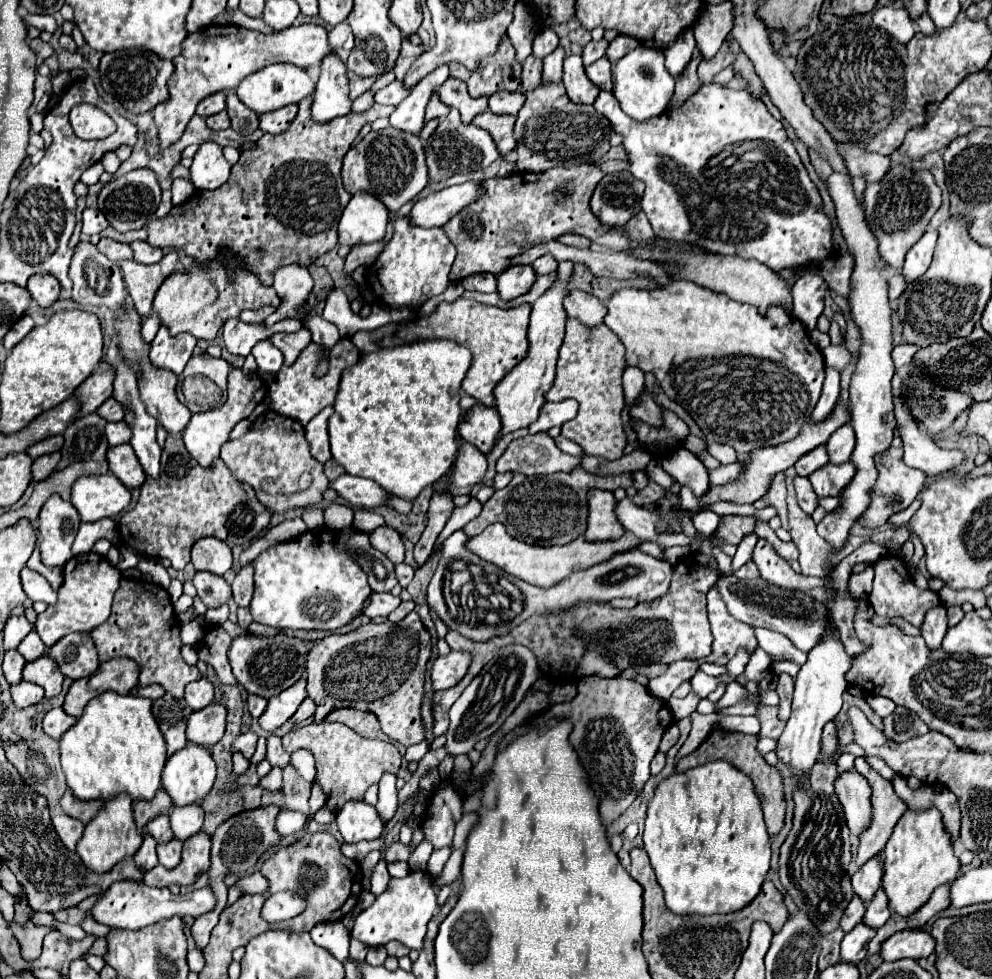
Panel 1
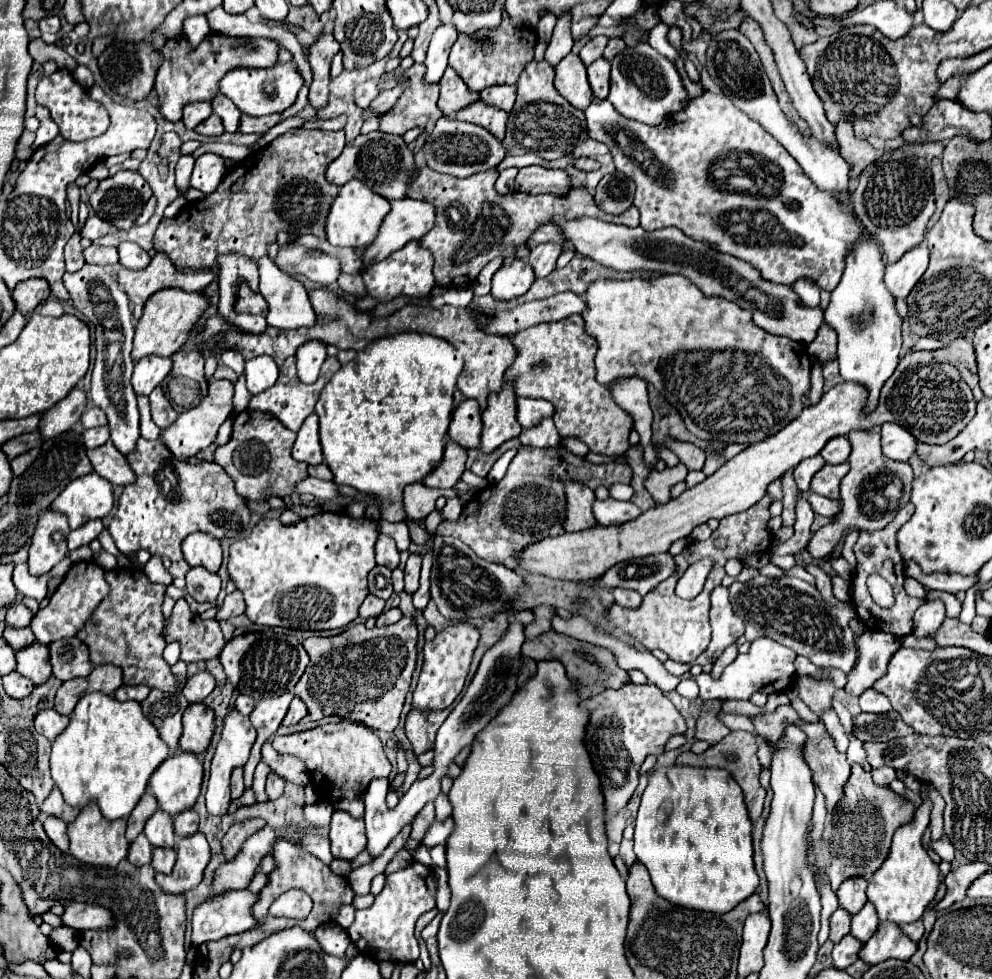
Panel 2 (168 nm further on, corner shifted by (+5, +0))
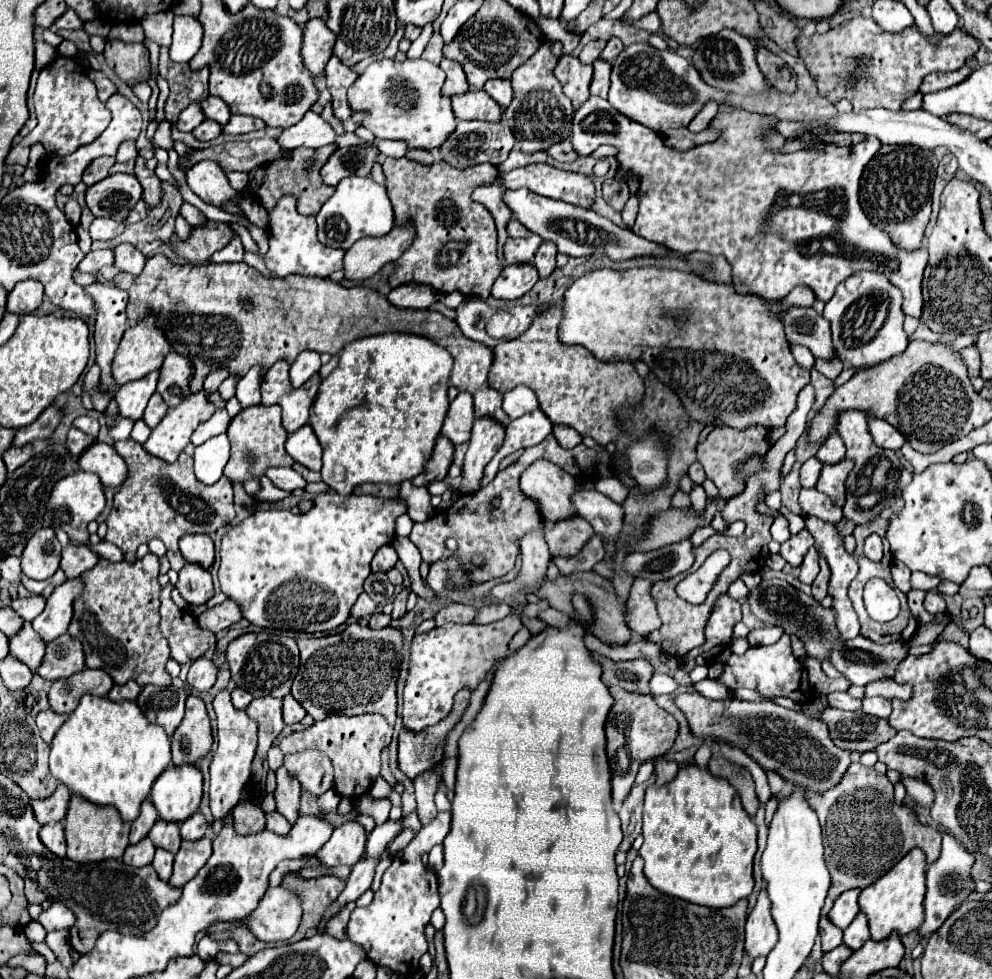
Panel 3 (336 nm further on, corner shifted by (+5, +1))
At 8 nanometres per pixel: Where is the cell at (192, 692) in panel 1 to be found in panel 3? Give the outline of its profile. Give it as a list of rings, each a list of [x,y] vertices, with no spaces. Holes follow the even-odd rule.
[[[200,657],[188,671],[188,685],[196,691],[208,691],[216,683],[216,673],[218,669],[214,667],[214,663],[206,657]]]

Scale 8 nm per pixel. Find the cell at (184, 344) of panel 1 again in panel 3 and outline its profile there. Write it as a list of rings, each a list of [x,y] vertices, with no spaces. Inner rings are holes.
[[[152,371],[134,383],[122,385],[116,391],[116,401],[118,401],[120,413],[134,421],[140,419],[150,395],[156,391],[156,383],[158,383],[158,371]]]

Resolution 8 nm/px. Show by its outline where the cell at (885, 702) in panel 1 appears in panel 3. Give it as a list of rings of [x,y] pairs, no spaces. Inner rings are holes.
[[[864,697],[862,699],[862,709],[864,709],[864,713],[880,717],[880,719],[888,719],[890,713],[892,713],[892,705],[884,697]]]

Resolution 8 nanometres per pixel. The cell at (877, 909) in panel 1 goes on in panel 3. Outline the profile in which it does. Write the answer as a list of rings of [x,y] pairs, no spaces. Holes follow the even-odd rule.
[[[858,913],[858,917],[844,929],[844,945],[852,951],[860,949],[870,939],[870,927],[866,927],[866,915]]]

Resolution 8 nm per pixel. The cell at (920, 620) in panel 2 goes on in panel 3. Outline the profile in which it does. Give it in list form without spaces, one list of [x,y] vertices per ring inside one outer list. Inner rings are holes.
[[[928,591],[926,599],[924,599],[924,607],[926,607],[928,613],[938,615],[938,613],[946,611],[946,601],[944,601],[944,597],[938,591]]]

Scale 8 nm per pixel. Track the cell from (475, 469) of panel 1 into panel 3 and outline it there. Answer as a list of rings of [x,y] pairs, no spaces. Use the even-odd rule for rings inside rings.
[[[440,435],[430,461],[426,463],[424,471],[412,479],[412,483],[416,487],[428,487],[434,481],[442,481],[448,475],[448,469],[454,461],[452,455],[454,455],[454,445],[444,435]]]

